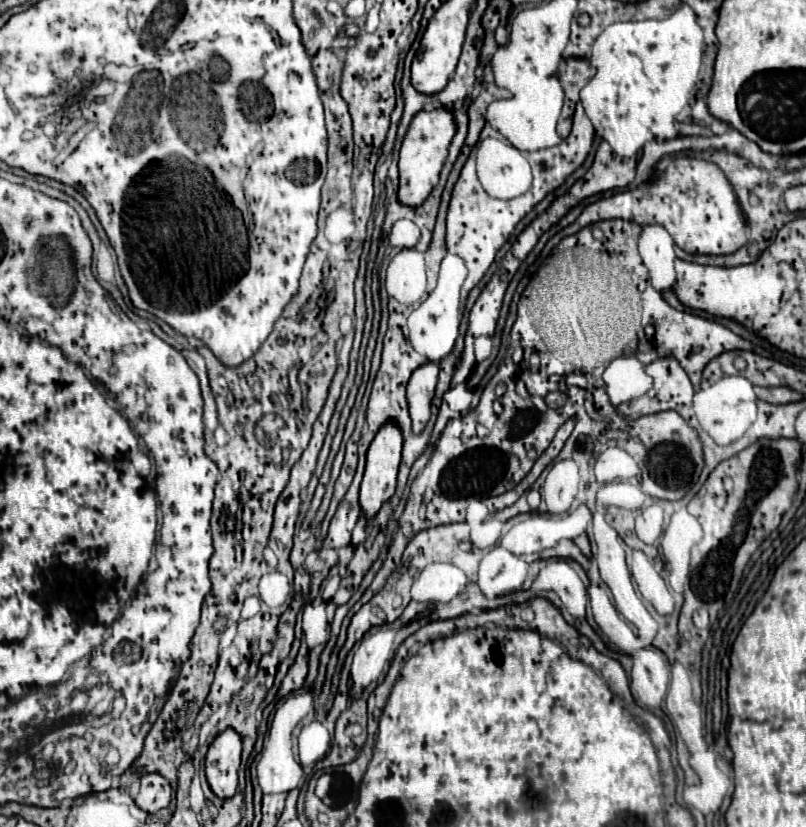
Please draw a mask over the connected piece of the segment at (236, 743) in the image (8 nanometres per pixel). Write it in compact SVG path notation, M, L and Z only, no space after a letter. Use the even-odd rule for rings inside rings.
M232 730L220 732L206 754L206 778L218 798L232 798L238 790L242 738Z

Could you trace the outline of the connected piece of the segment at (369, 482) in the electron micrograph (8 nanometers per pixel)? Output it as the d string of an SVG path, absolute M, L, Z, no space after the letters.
M388 422L374 436L374 440L368 448L368 456L366 456L366 470L364 470L364 478L360 484L360 508L362 508L362 516L366 520L372 520L378 514L378 510L382 508L382 504L392 498L394 488L396 488L400 454L402 454L402 434L400 434L398 426L394 426L394 422Z

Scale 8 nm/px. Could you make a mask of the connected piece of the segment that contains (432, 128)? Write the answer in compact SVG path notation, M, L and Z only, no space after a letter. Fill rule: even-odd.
M436 108L432 112L418 112L410 122L408 134L400 148L400 188L398 188L398 202L410 208L418 208L430 196L434 186L438 184L440 170L448 156L448 146L456 134L454 116L448 110Z

